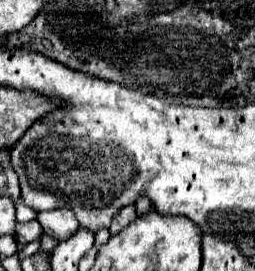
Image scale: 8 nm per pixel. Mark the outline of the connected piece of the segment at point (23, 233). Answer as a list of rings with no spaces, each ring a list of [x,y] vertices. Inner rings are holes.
[[[31,220],[27,224],[19,224],[19,230],[17,230],[17,242],[19,242],[19,248],[25,246],[27,242],[33,242],[33,240],[39,240],[39,236],[43,234],[41,230],[41,224],[37,220]]]

